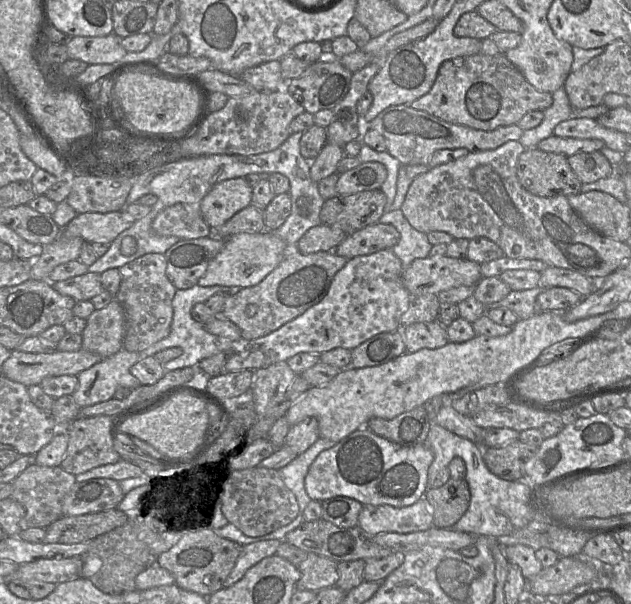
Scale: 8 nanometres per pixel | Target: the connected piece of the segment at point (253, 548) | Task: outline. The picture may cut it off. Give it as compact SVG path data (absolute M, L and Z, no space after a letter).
M266 540L242 546L236 564L225 580L223 588L234 585L252 566L266 557L275 555L280 543L279 540Z

